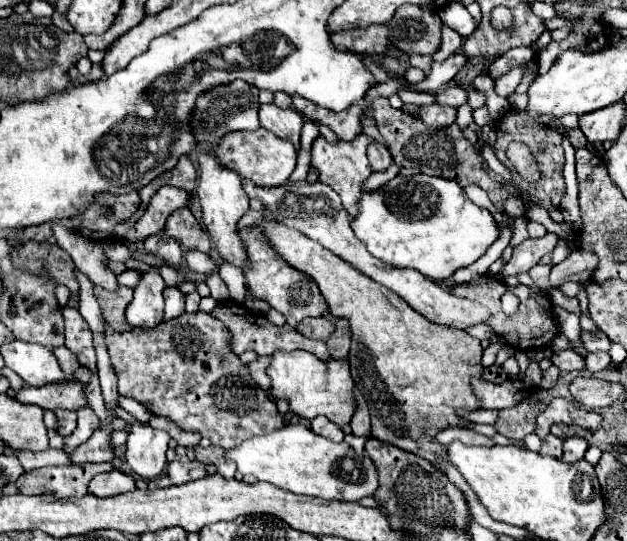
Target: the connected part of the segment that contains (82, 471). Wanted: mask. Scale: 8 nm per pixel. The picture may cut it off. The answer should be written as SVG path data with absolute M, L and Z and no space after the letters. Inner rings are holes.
M82 463L66 467L44 467L20 475L16 481L20 493L24 495L42 495L52 493L56 499L64 497L82 497L88 493L88 483L94 475L112 471L112 463Z

